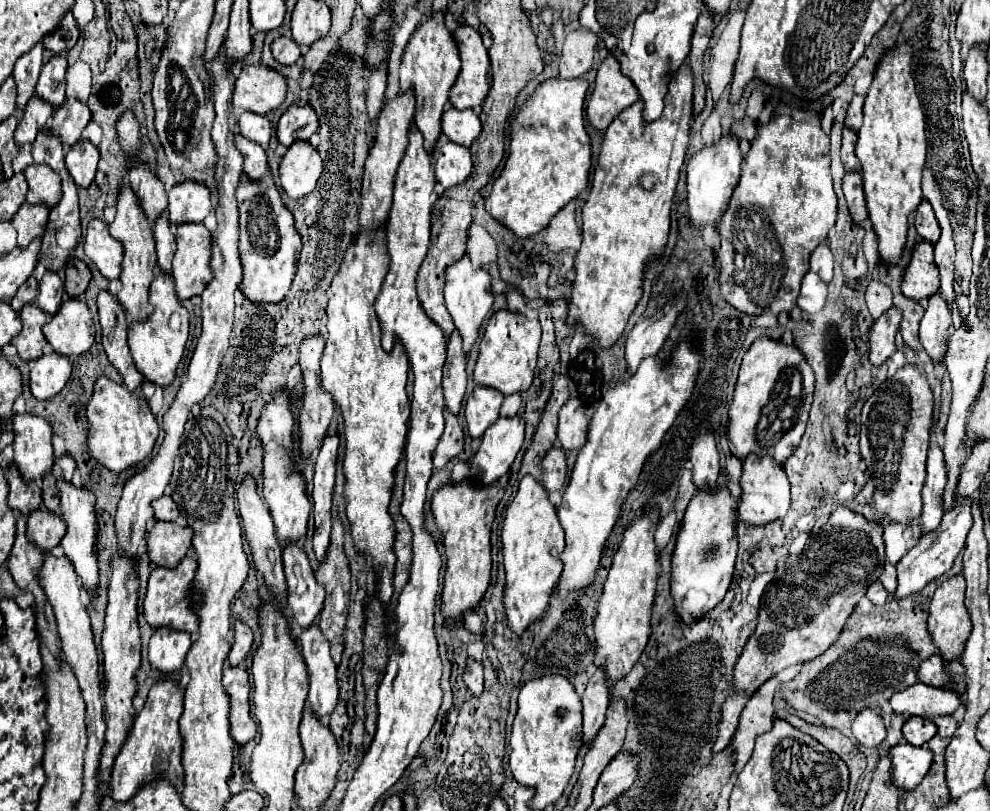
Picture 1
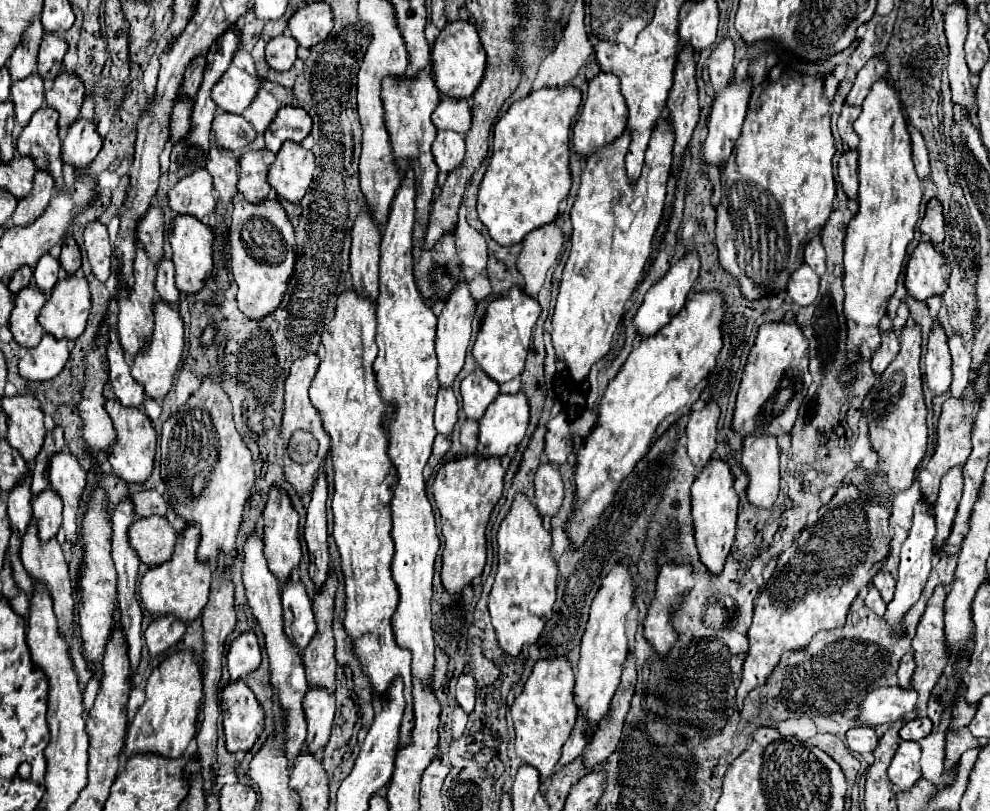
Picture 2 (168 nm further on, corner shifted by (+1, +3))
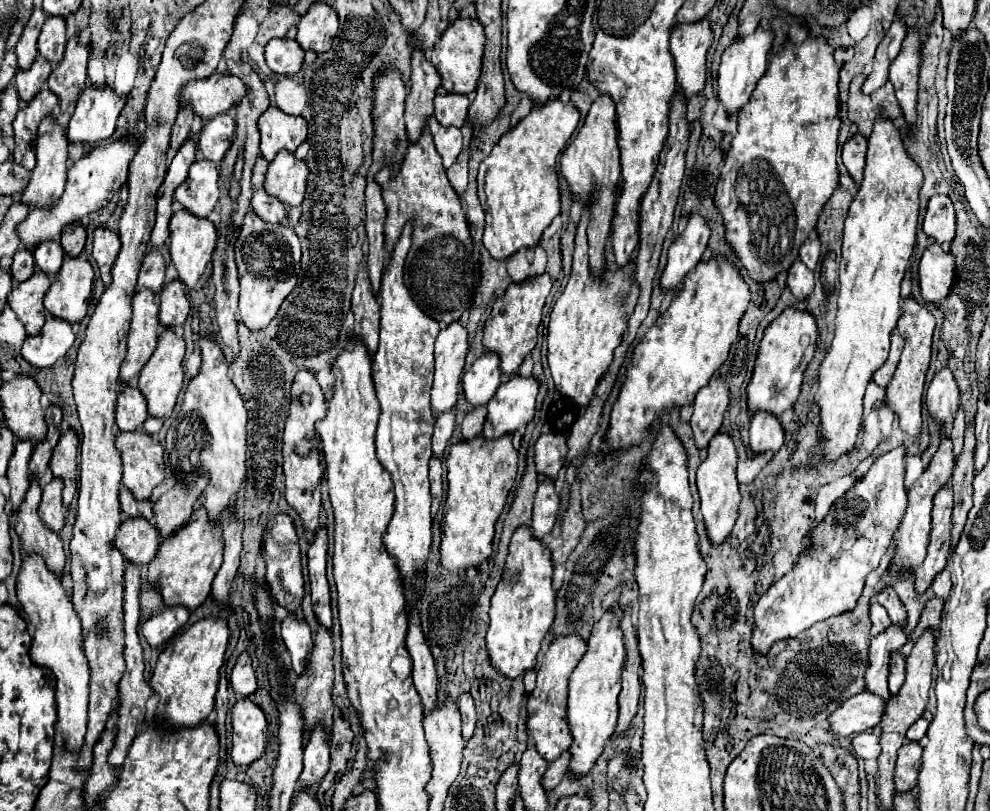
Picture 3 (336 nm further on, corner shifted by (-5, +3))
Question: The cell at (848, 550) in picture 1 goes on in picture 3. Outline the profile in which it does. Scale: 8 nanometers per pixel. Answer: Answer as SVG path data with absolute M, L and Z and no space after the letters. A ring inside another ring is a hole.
M896 447L878 457L868 473L836 501L810 533L808 545L792 571L774 581L760 597L754 613L754 651L766 655L776 641L796 637L818 621L852 611L862 595L866 575L878 569L882 555L890 547L896 527L904 517L904 509L904 447Z

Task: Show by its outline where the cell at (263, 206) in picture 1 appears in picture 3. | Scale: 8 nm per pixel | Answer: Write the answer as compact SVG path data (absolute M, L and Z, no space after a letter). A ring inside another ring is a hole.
M256 189L252 197L252 209L248 211L236 239L236 265L240 277L240 321L256 331L264 329L278 313L282 301L292 293L296 273L300 271L300 241L292 227L280 223L286 219L284 205L264 189Z

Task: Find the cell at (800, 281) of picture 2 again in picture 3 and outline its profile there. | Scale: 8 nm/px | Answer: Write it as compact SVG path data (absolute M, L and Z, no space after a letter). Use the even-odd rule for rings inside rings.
M796 261L788 269L788 287L796 299L806 299L814 291L814 273L802 261Z

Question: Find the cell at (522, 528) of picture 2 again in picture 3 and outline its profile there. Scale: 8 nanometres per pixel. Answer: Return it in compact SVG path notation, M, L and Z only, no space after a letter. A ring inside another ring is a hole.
M520 525L512 535L502 579L492 595L490 625L486 633L492 665L510 679L534 667L542 639L554 623L556 591L552 587L552 573L554 565L550 549L542 541L536 541L530 525Z

